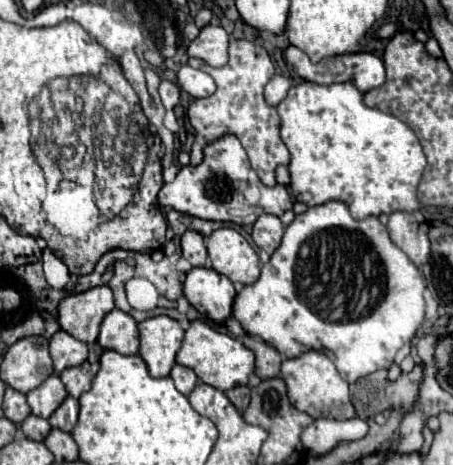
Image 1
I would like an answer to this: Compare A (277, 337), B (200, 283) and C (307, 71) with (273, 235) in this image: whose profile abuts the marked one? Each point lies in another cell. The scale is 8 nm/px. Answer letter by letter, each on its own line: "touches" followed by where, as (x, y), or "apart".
A: touches (280, 242)
B: apart
C: apart

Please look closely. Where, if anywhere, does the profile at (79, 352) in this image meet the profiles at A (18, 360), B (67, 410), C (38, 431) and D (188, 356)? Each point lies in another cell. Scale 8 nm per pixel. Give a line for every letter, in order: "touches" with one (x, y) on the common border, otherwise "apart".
A: touches (50, 357)
B: apart
C: apart
D: apart

